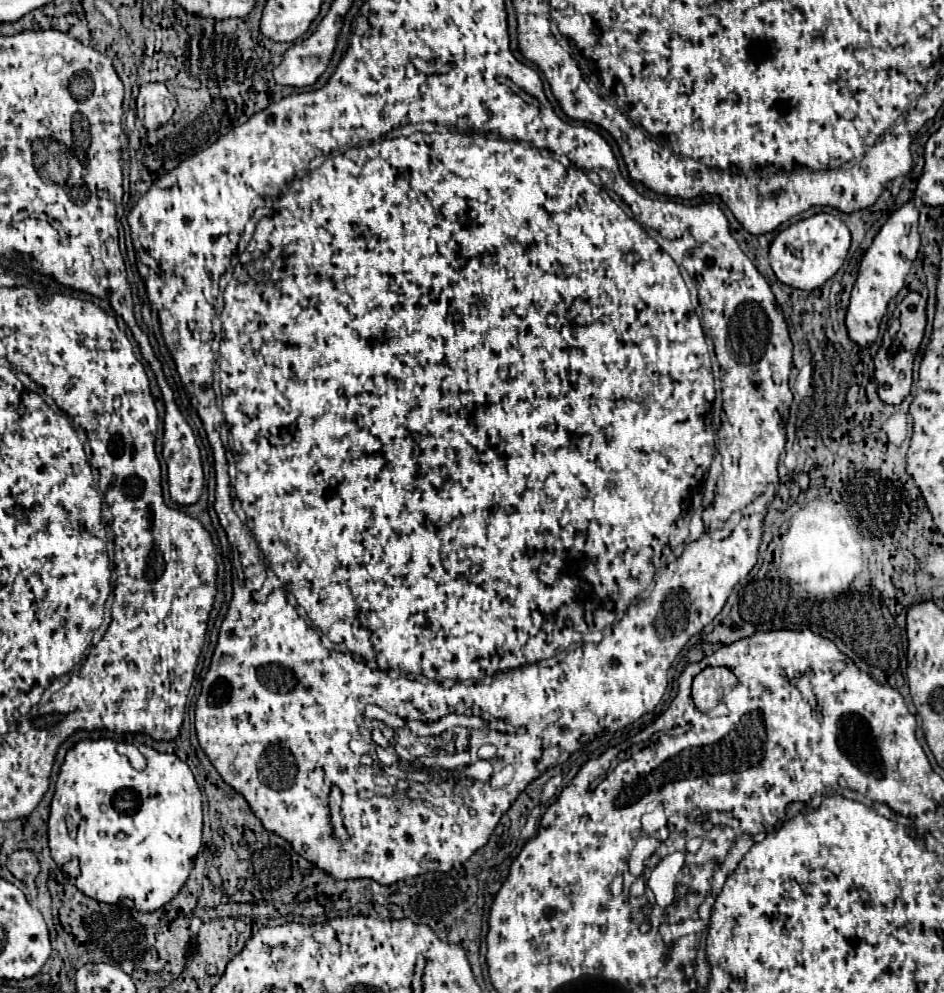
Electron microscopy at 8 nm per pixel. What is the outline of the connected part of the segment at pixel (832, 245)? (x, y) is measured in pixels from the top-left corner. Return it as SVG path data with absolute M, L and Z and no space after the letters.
M817 213L809 219L797 221L783 229L771 243L769 261L777 279L789 287L813 291L819 289L827 279L831 279L843 265L851 245L851 233L847 225L829 213Z

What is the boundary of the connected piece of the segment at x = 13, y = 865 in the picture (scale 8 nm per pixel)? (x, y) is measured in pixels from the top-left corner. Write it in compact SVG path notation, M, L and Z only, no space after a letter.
M15 851L7 861L7 869L23 883L33 883L39 875L39 861L31 851Z

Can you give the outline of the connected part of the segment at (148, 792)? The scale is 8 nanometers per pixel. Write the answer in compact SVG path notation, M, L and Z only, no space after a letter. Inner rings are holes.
M111 739L81 741L67 751L51 803L49 849L59 867L73 857L79 859L81 875L73 879L73 885L87 897L109 905L131 899L137 911L149 913L167 905L187 883L195 855L201 849L203 811L201 791L187 763L177 755L163 755L145 745L141 745L141 753L147 759L147 767L135 771L129 759L117 753L117 743ZM65 817L71 817L79 827L75 839L69 839Z

